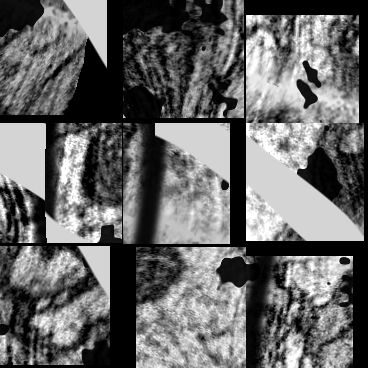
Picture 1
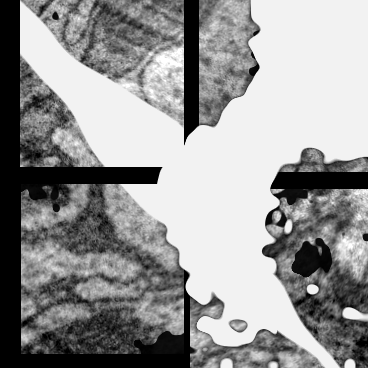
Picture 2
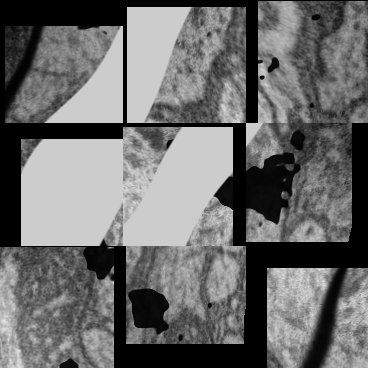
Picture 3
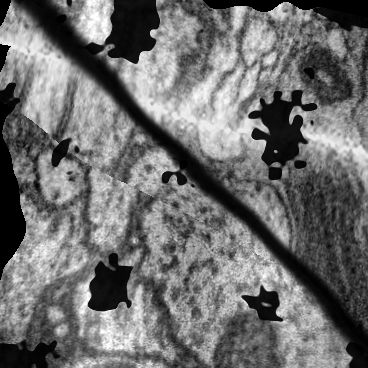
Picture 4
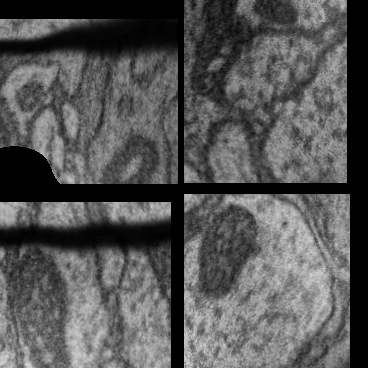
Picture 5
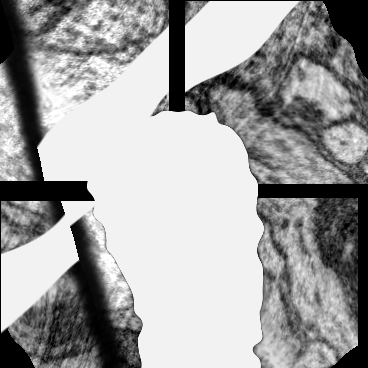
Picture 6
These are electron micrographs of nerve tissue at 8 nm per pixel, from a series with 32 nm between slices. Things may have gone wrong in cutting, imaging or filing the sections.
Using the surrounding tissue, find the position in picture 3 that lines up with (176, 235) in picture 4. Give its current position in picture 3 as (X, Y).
(211, 216)

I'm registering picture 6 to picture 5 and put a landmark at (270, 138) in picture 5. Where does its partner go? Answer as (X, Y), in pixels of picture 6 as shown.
(189, 102)

